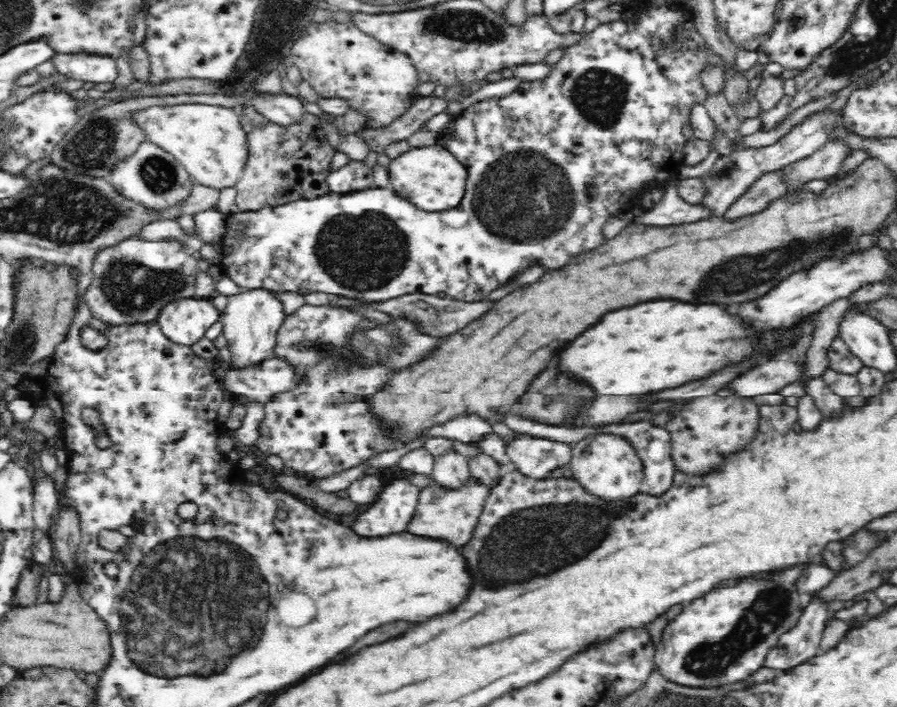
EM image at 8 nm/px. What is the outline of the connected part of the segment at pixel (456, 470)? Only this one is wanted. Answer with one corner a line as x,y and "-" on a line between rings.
456,451
437,456
431,478
444,490
460,490
472,480
469,462

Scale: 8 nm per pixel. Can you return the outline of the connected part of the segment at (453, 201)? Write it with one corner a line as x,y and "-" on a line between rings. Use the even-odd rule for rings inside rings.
442,145
412,147
396,158
390,159
387,168
390,189
400,198
415,204
422,210
440,212
453,209
462,200
465,190
466,169
454,155

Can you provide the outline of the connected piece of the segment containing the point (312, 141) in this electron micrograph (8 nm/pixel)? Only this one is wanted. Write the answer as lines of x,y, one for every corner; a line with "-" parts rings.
306,113
303,121
289,126
271,123
261,129
254,128
246,137
246,160
236,187
236,208
242,212
254,212
264,206
278,206
279,203
296,202
328,194
324,183
327,167
334,152
331,144
318,125
318,118

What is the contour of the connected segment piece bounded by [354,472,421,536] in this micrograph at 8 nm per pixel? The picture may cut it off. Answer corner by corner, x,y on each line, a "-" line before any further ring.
397,472
387,474
386,480
382,494
354,522
354,530
362,536
388,536
388,534
404,532
406,524
412,520
412,516
415,514
421,488
413,484
408,477
403,478

